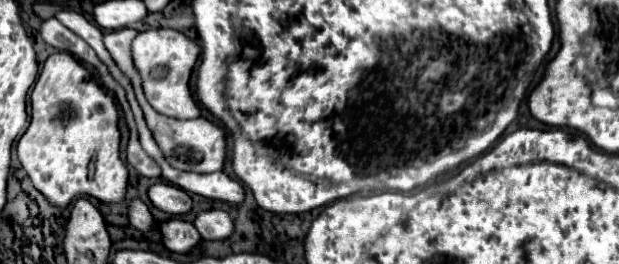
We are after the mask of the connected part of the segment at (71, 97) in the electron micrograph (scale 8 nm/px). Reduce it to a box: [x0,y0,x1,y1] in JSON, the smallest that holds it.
[16,51,130,209]

